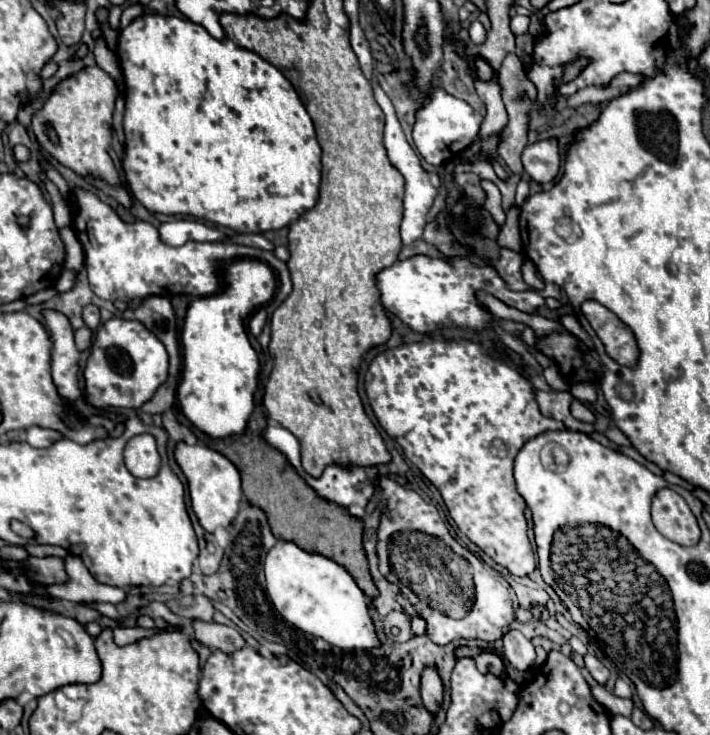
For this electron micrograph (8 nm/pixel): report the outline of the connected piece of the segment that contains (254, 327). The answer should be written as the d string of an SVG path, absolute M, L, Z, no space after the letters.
M265 308L255 310L255 312L251 314L251 318L249 318L249 332L251 332L253 336L259 336L261 330L263 330L263 326L265 326L265 322L267 322L267 312L265 312Z

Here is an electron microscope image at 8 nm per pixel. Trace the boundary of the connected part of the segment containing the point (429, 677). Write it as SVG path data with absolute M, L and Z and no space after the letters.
M425 668L421 676L421 698L423 698L423 706L431 714L439 712L443 700L443 682L435 668Z

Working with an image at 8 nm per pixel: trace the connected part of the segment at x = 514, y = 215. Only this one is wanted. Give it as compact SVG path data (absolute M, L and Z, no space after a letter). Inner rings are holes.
M513 206L505 212L507 220L505 224L501 226L501 232L497 236L497 242L499 246L503 248L509 248L509 250L515 250L515 252L521 252L521 236L519 236L519 208Z

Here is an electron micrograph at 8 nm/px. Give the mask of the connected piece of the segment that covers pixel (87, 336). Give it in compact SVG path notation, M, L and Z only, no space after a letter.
M79 328L75 330L75 344L77 344L77 350L83 352L91 346L91 330L89 328Z

